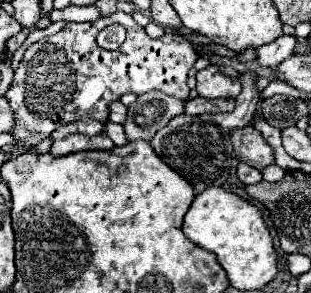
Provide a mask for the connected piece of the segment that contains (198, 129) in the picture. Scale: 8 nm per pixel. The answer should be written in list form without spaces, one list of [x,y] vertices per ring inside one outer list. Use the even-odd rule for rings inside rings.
[[[245,71],[239,75],[243,91],[237,97],[237,105],[235,105],[233,113],[229,113],[229,115],[227,113],[217,113],[217,115],[203,113],[197,117],[189,117],[189,115],[173,117],[173,121],[169,121],[169,125],[159,129],[155,133],[155,137],[149,141],[151,147],[155,149],[155,153],[171,169],[175,169],[179,175],[183,175],[195,187],[195,193],[201,193],[213,185],[219,187],[227,181],[231,163],[233,163],[233,147],[229,141],[229,131],[233,127],[245,127],[251,123],[253,113],[259,103],[259,91],[255,85],[257,79],[259,79],[259,75],[253,71]]]

